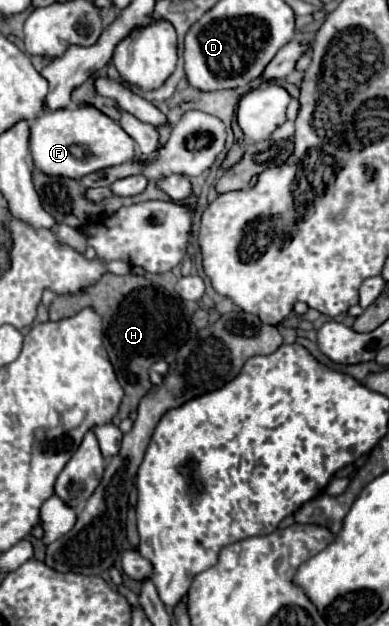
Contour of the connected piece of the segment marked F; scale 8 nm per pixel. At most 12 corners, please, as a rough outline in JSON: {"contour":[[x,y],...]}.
{"contour":[[90,104],[38,116],[40,172],[80,180],[130,162],[136,142]]}

